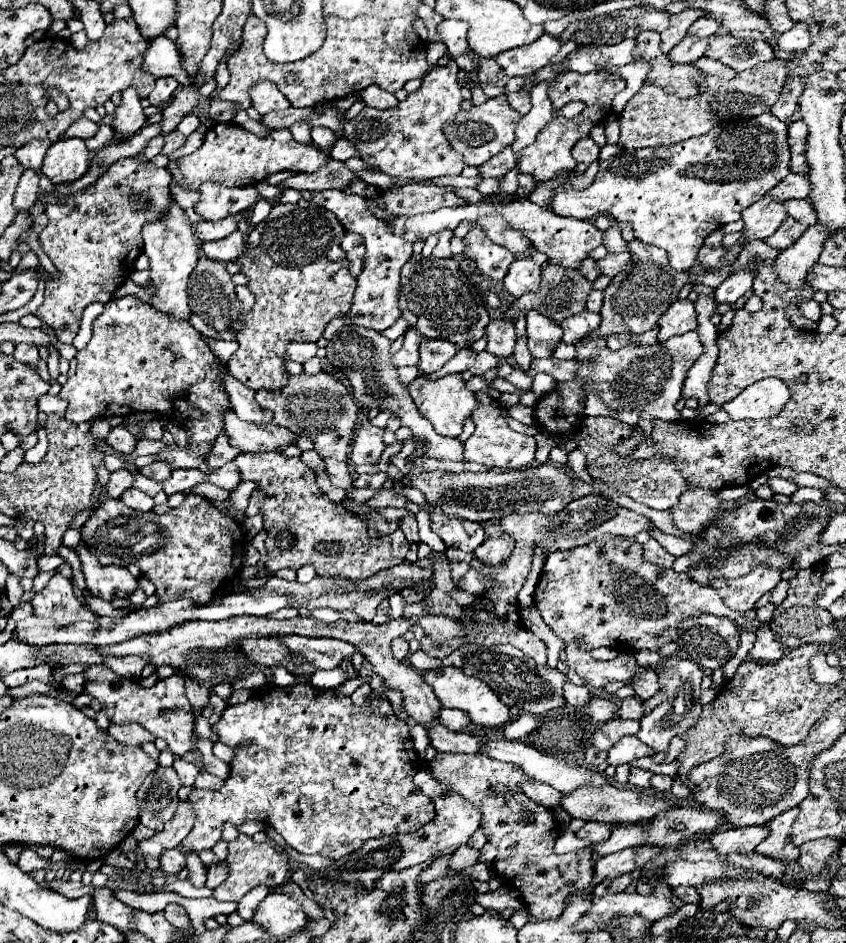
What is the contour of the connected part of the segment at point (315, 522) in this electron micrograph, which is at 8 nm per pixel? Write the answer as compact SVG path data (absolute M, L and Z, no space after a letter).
M278 451L268 453L242 453L234 459L234 463L242 471L244 481L258 481L258 489L266 495L260 513L264 517L264 529L268 533L266 537L266 551L268 559L264 567L270 575L274 575L278 569L300 569L302 565L312 565L318 575L324 577L346 577L346 579L368 579L374 573L400 565L408 553L408 539L400 529L396 529L392 535L386 537L370 537L366 531L366 525L360 521L360 517L352 511L348 511L342 503L330 501L316 485L316 475L298 459L298 457L286 457Z

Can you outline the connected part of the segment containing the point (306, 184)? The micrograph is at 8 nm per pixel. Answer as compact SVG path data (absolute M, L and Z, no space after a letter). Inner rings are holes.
M334 161L326 163L326 167L314 171L314 173L300 173L296 177L286 179L280 189L288 189L294 187L298 191L310 189L310 191L324 191L324 189L342 189L346 187L354 177L354 173L350 169L344 167L344 163Z

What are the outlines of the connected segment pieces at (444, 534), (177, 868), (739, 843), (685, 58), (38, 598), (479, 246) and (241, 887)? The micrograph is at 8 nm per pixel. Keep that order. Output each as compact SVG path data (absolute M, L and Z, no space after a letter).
M440 507L432 509L432 531L448 545L462 549L466 553L472 553L486 537L484 529L480 523L470 523L470 521L460 521L458 517L446 515Z
M178 849L164 851L164 855L162 855L162 859L160 859L160 867L162 867L162 871L168 873L168 875L180 873L180 871L186 867L186 857L184 857Z
M756 825L756 827L740 827L740 829L726 829L718 831L710 837L712 847L716 849L718 855L726 857L732 851L742 851L750 853L754 847L766 839L766 825Z
M684 37L670 53L668 59L672 63L694 63L698 61L704 51L706 51L706 41L708 39L698 39L698 37Z
M56 573L48 585L34 595L30 601L34 615L50 617L58 623L58 627L66 627L78 621L94 621L96 613L82 607L72 591L72 583L68 577Z
M474 227L466 233L464 245L464 255L476 263L482 275L494 281L502 281L506 277L514 255L504 247L496 247L480 227Z
M238 835L238 839L230 841L226 861L228 861L228 867L230 867L230 875L218 889L214 889L216 901L240 901L256 885L264 883L264 885L272 887L272 885L288 883L290 873L292 873L292 865L288 863L288 857L282 851L278 851L270 843L254 843L254 839L248 837L248 835Z

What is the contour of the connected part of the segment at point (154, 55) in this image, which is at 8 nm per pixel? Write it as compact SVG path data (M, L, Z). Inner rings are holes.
M166 35L154 39L148 47L144 55L144 71L156 77L174 77L180 85L194 85L198 81L198 75L186 75L178 45Z

